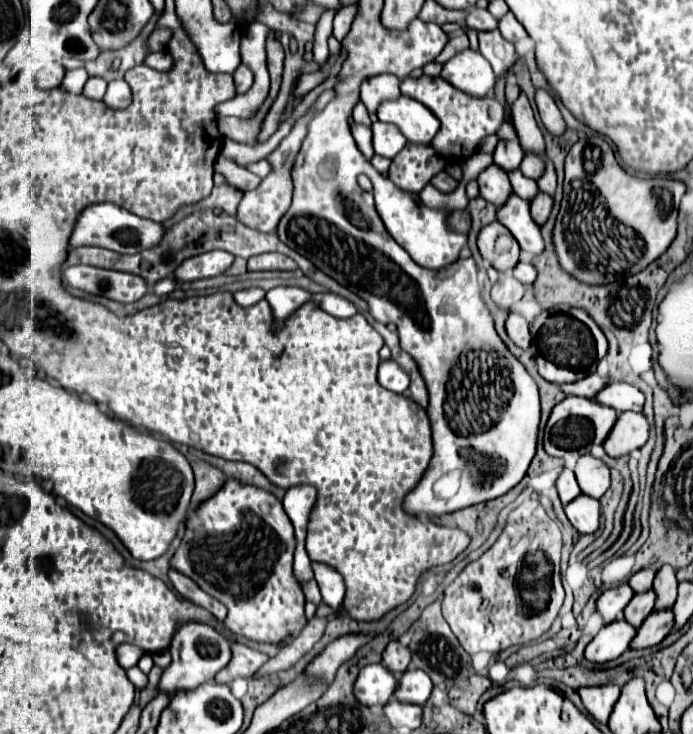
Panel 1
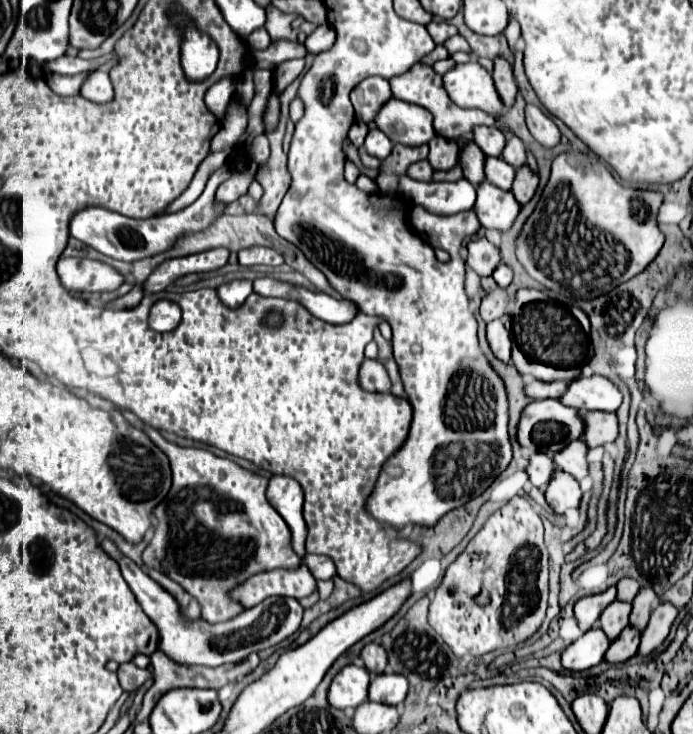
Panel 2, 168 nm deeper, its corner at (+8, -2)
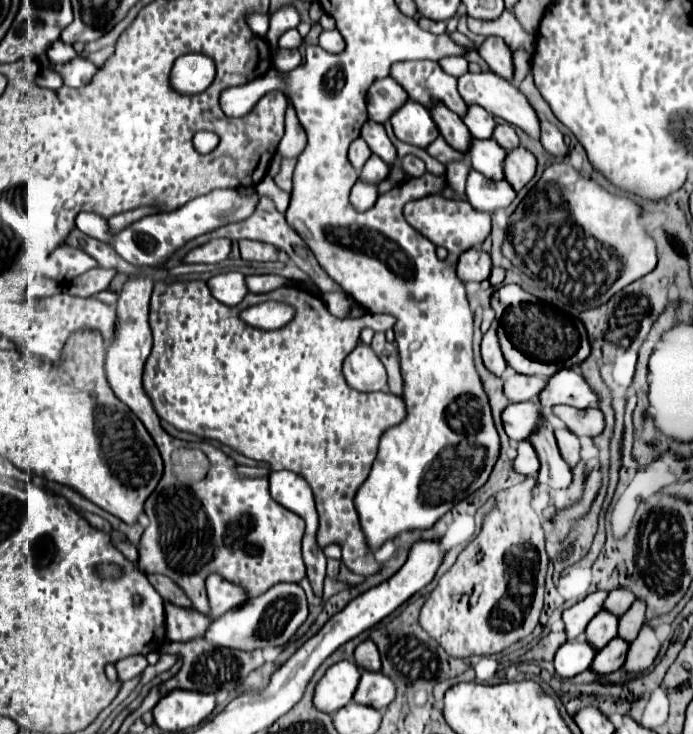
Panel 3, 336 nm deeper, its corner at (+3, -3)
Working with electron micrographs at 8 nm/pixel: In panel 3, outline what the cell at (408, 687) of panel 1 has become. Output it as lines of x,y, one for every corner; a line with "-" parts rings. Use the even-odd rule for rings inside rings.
363,670
357,690
353,694
353,702
381,710
389,706
389,702
393,702
393,696
395,696
395,684
385,674

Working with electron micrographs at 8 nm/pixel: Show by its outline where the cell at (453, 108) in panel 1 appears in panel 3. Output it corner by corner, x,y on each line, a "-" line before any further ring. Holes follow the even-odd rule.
395,62
389,76
397,80
409,94
411,100
431,106
435,100
445,102
445,106
459,116
465,114
467,104
457,92
457,78
445,74
437,62

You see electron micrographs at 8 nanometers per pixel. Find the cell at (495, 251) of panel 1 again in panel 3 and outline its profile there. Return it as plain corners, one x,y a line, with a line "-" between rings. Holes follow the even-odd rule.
471,248
463,252
457,264
457,276
463,282
481,282
487,280
491,272
491,256
481,248

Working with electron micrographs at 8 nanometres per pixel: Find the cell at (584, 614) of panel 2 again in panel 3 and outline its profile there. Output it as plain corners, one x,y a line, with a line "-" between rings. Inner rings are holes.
593,592
581,602
573,604
563,612
563,622
565,622
565,634
567,638
577,638
579,634
585,632
585,624
601,610
601,604
605,600
607,592

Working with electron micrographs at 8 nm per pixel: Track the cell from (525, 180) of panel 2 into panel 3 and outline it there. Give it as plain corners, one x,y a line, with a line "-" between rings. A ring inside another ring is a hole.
517,146
513,150
507,152
505,160
503,160
503,174
505,174
505,180
515,188
519,190
521,186
525,186
533,174
535,174
535,156
525,150
523,146

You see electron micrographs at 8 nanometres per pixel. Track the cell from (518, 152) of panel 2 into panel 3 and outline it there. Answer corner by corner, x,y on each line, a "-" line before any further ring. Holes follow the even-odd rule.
497,124
495,130
493,130
493,138
501,144
501,148
509,150
509,148
517,148
519,144
519,138
513,130
513,126
507,126
507,124

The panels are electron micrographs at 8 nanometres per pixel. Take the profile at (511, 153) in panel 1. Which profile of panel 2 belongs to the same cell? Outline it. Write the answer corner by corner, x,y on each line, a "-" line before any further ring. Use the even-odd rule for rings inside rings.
476,127
474,139
486,157
502,157
506,137
498,127

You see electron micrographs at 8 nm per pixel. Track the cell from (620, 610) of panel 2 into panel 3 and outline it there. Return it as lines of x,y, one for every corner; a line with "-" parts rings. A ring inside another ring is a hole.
601,610
587,624
585,636
587,636
587,642
595,650
601,650
609,640
613,640
617,636
617,616
609,616
609,612

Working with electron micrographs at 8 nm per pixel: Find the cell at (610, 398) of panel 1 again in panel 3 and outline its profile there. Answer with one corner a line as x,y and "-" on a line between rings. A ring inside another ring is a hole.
563,368
547,380
545,388
539,394
539,402
543,408
551,408
557,404
589,408
597,406
599,398
591,392
587,382
575,368

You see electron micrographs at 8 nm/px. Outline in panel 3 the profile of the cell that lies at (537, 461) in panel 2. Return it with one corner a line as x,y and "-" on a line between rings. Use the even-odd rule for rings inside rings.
521,440
517,446
517,458
513,460
513,468
519,474
525,476
535,476
537,468
539,468
539,460
537,454
533,452
533,446
529,444
529,440

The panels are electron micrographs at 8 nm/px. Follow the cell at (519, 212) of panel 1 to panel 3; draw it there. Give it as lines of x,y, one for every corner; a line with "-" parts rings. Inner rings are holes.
473,168
467,174
465,190
471,206
489,214
509,206
515,198
515,190
507,180
489,180

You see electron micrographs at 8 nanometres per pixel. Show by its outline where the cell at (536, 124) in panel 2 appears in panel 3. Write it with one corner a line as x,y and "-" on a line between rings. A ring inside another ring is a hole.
541,118
541,144
553,156
567,156
569,152
567,144
563,142
563,134
557,130
557,126
553,126
545,118

